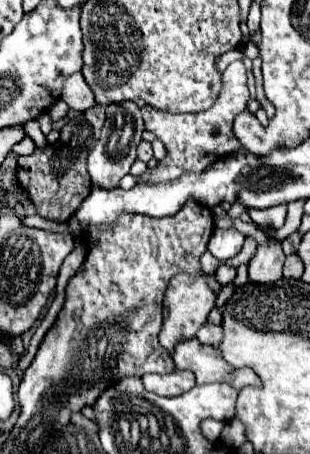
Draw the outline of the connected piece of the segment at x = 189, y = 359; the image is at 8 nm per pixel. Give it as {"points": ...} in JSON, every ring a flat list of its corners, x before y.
{"points":[[182,339,174,345,174,363,178,369,188,369,196,375,196,383,230,383,234,389,260,385,252,369,230,367,212,345,202,345,198,339]]}

